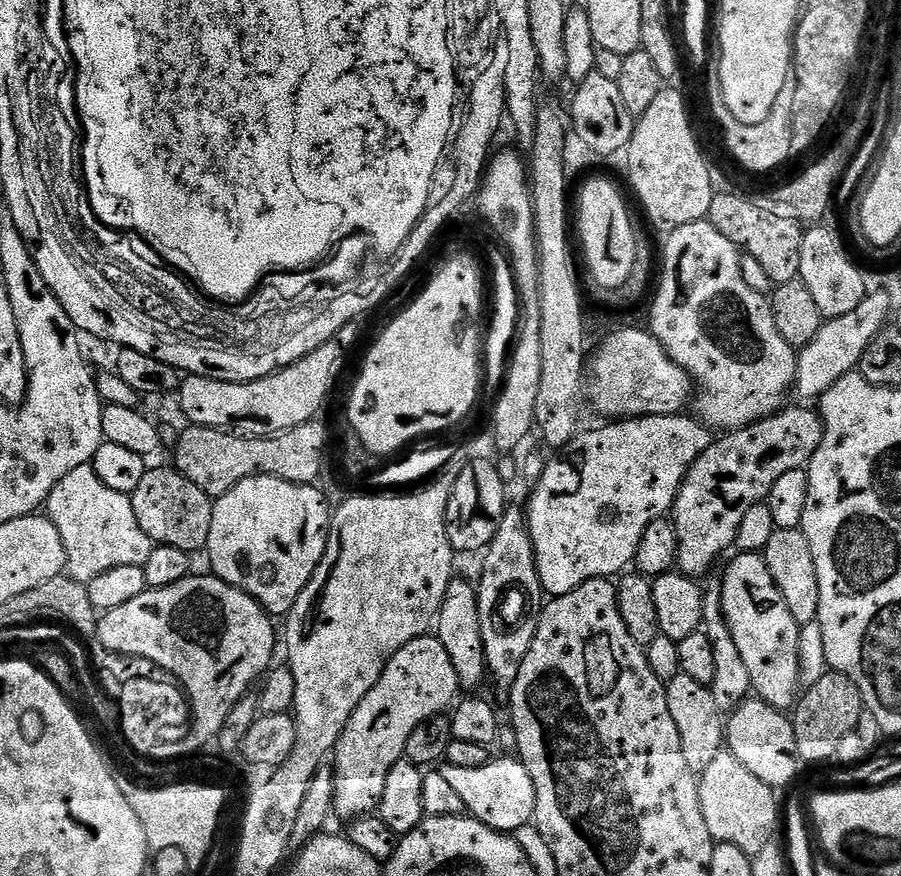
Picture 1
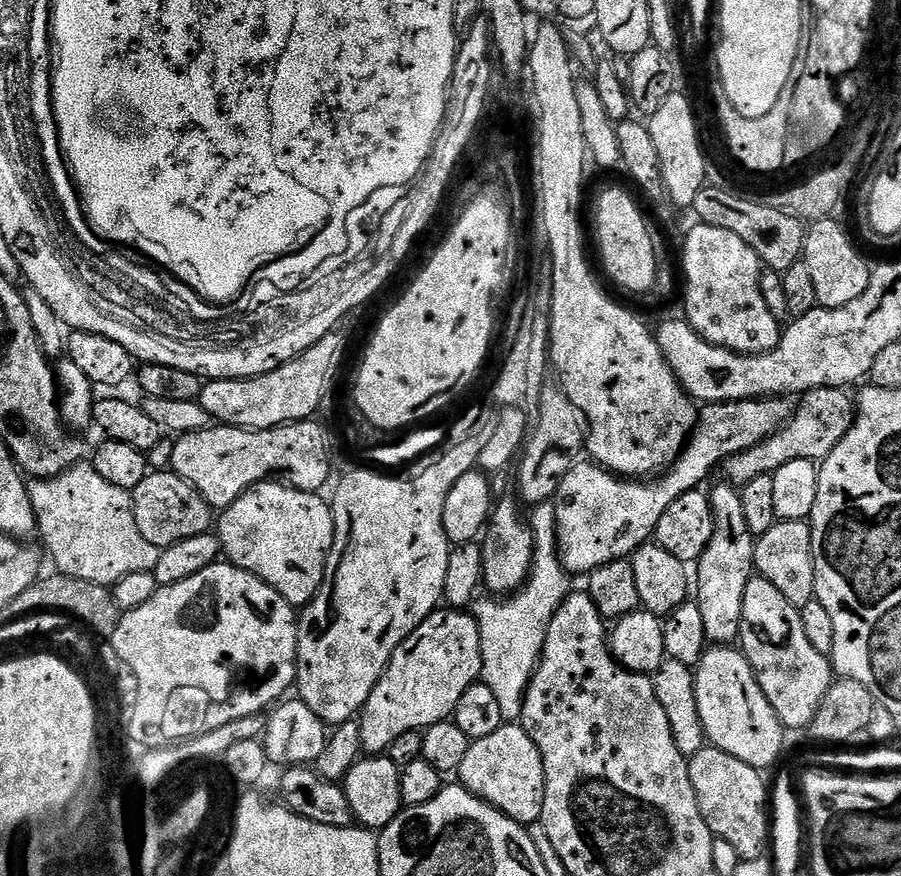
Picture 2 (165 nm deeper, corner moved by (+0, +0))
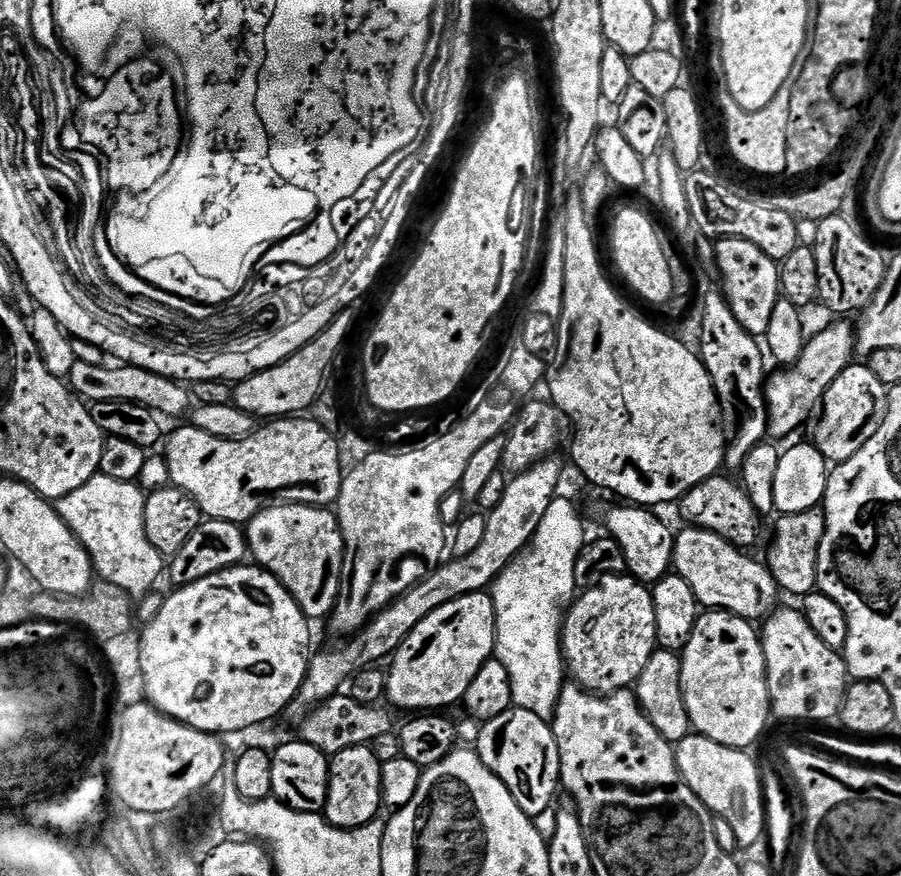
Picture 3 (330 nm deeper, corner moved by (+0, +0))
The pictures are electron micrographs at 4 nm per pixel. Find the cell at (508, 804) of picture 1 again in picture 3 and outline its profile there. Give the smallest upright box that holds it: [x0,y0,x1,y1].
[474,706,562,818]

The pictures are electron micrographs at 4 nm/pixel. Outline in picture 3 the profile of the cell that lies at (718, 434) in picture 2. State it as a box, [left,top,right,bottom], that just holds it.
[764,324,856,438]

